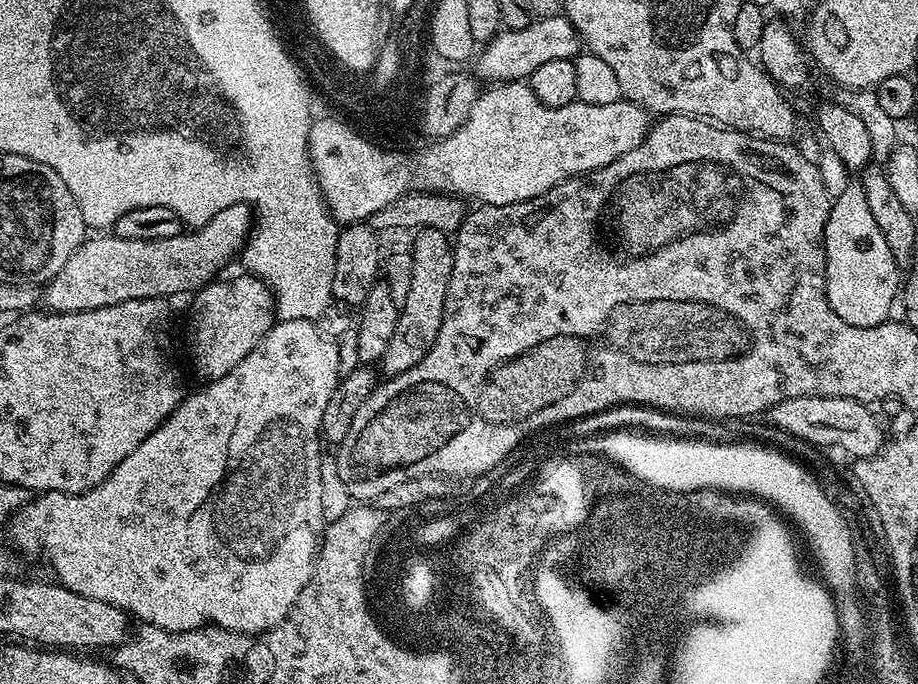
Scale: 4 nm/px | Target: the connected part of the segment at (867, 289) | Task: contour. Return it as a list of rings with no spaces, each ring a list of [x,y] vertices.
[[[849,182],[846,190],[832,200],[832,209],[824,231],[824,281],[828,291],[828,301],[850,326],[869,328],[884,323],[893,315],[892,303],[898,300],[898,265],[874,222],[874,214],[866,202],[864,188],[858,182]]]

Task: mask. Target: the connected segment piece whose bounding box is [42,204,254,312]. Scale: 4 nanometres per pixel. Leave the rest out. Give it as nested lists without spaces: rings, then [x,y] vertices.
[[[247,204],[226,206],[210,222],[195,230],[161,240],[127,240],[115,234],[96,234],[85,239],[66,258],[66,266],[42,292],[45,309],[54,312],[81,312],[114,306],[127,300],[169,298],[179,292],[195,293],[211,284],[232,259],[241,255],[254,228],[254,212]]]

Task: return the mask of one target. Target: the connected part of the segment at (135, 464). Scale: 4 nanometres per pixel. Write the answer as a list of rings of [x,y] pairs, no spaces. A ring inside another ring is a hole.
[[[280,320],[273,323],[272,329],[261,338],[258,346],[254,346],[254,350],[250,350],[250,354],[246,354],[246,358],[242,358],[242,362],[238,362],[238,366],[234,366],[234,370],[230,370],[226,374],[222,374],[222,378],[207,381],[196,393],[185,395],[175,410],[169,414],[167,420],[163,424],[157,426],[150,435],[141,442],[138,447],[130,453],[126,458],[122,458],[122,462],[118,462],[118,466],[105,478],[97,488],[92,488],[88,492],[82,494],[74,494],[68,496],[64,492],[42,492],[35,497],[33,502],[26,502],[16,512],[12,513],[10,523],[7,525],[6,531],[12,535],[13,549],[21,548],[24,552],[36,552],[41,548],[44,556],[48,559],[50,567],[56,571],[55,579],[71,591],[86,598],[94,598],[100,602],[113,604],[114,607],[123,609],[129,617],[135,618],[137,621],[153,624],[167,632],[185,632],[186,630],[194,630],[205,626],[215,626],[217,628],[228,628],[231,632],[246,632],[255,634],[257,632],[266,632],[270,628],[276,628],[283,620],[288,619],[288,613],[296,607],[297,600],[300,599],[302,590],[309,587],[312,582],[312,569],[316,566],[316,557],[322,539],[322,533],[326,527],[326,519],[324,520],[324,494],[326,494],[326,484],[314,484],[308,486],[308,327],[313,323],[310,320]]]

